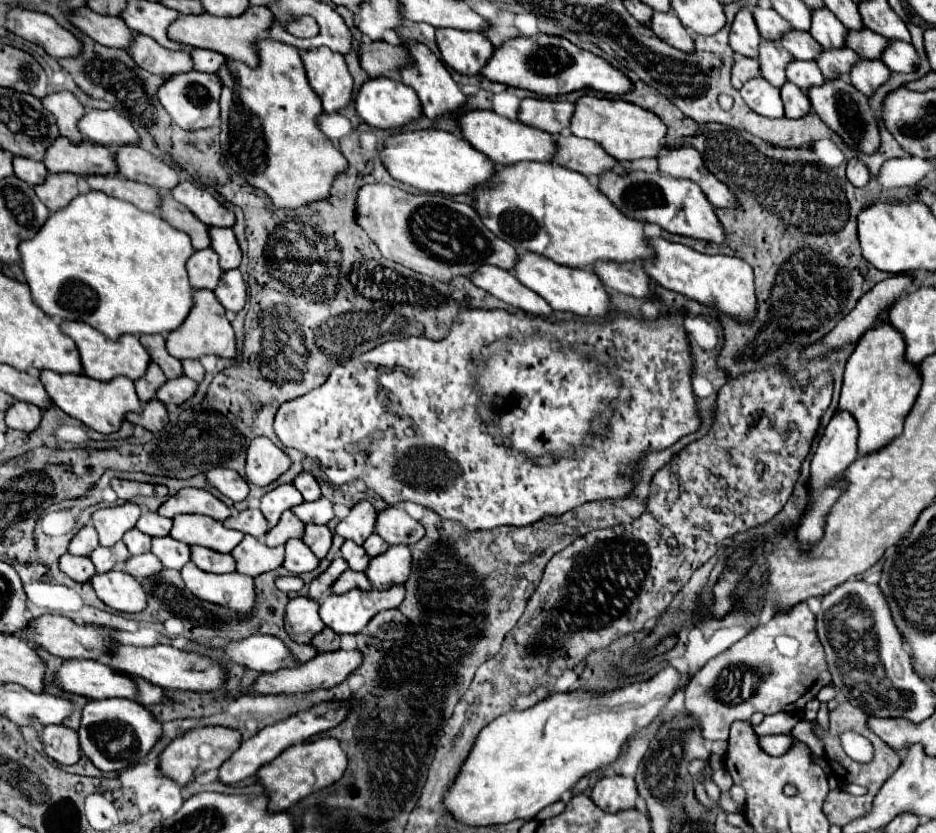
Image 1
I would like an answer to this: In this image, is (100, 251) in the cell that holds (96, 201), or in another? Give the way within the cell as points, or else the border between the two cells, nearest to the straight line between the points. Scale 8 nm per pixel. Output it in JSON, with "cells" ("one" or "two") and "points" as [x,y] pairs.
{"cells":"one","points":[[93,226]]}

